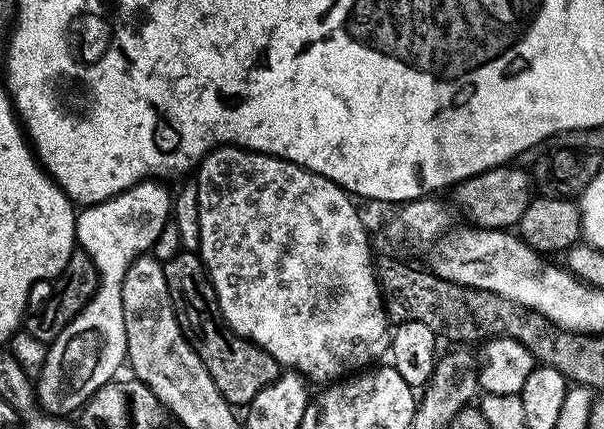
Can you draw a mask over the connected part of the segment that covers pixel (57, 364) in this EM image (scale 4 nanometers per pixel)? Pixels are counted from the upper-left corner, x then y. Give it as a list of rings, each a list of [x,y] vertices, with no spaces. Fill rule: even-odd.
[[[144,179],[136,183],[133,187],[129,187],[124,193],[119,193],[117,196],[112,197],[109,201],[103,201],[97,206],[97,213],[101,216],[95,221],[95,249],[97,254],[95,257],[95,266],[99,268],[99,285],[95,289],[95,293],[87,301],[87,305],[82,311],[78,313],[75,318],[70,321],[66,327],[61,331],[61,335],[57,335],[57,339],[50,342],[47,350],[47,358],[45,359],[45,367],[39,372],[38,380],[41,382],[41,404],[44,409],[48,411],[67,411],[63,409],[73,409],[73,411],[79,411],[83,408],[87,401],[90,400],[92,395],[98,391],[98,389],[110,381],[116,380],[119,368],[124,368],[127,360],[127,344],[125,343],[125,307],[121,307],[121,283],[125,283],[125,271],[129,271],[129,267],[136,257],[141,257],[150,254],[155,248],[157,243],[157,235],[161,235],[161,231],[169,223],[169,218],[173,213],[173,193],[172,190],[167,190],[162,180],[159,179]]]

